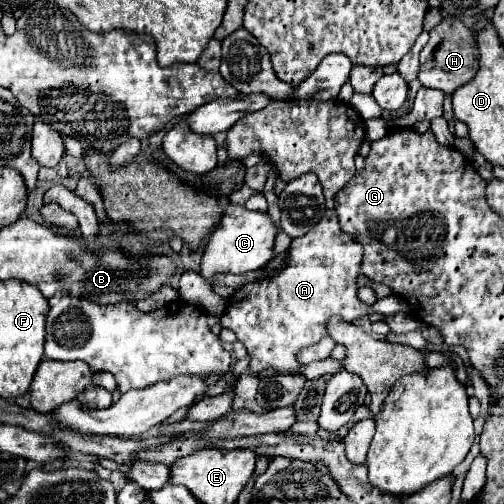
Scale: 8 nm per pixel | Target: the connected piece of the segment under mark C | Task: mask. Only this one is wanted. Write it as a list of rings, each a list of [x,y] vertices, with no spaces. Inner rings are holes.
[[[228,204],[220,226],[212,232],[202,254],[202,276],[212,280],[216,274],[244,274],[250,270],[262,270],[274,258],[276,226],[268,212],[252,212],[238,204]]]

